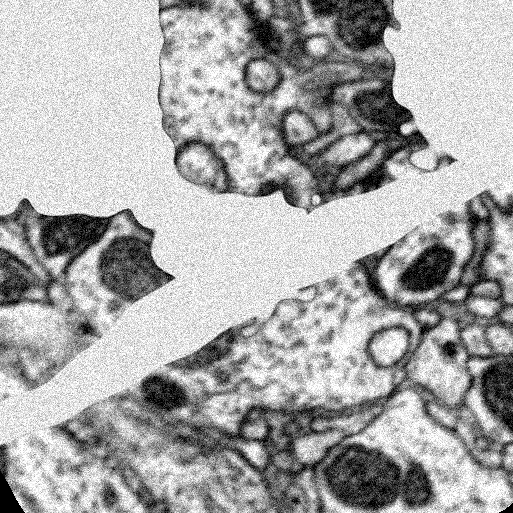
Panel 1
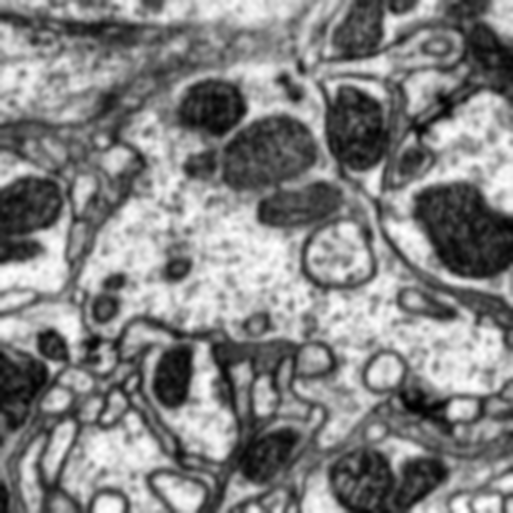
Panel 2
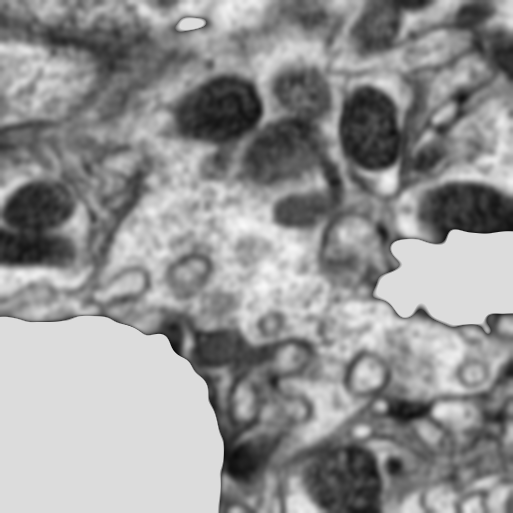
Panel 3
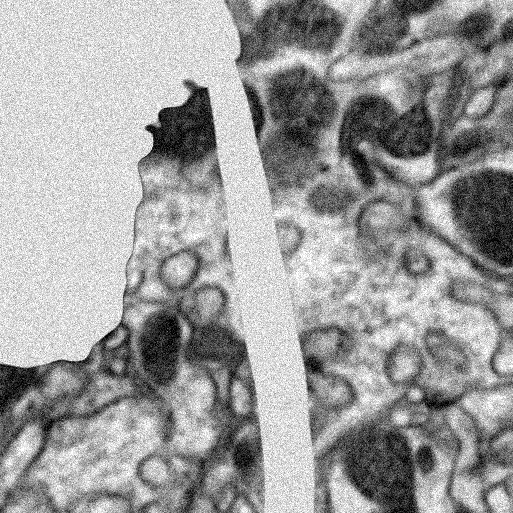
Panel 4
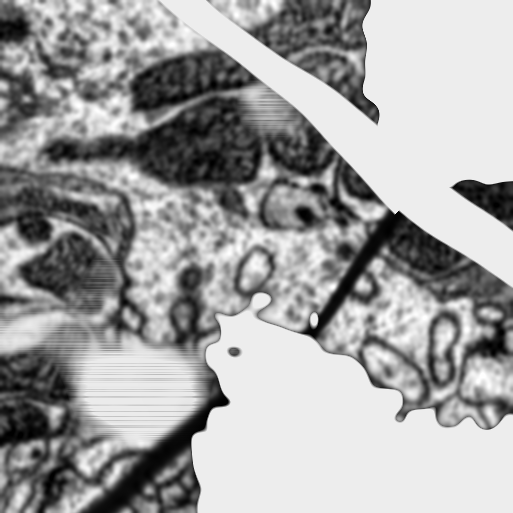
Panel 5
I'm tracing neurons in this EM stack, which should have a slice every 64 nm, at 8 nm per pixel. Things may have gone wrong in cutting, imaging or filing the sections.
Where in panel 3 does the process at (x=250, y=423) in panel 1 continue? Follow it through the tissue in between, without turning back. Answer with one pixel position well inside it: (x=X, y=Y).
(x=129, y=163)

